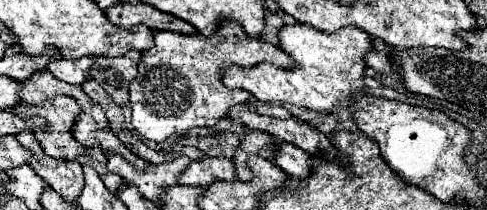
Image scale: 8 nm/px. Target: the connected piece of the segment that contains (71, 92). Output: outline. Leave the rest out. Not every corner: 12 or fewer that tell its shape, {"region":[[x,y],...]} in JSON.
{"region":[[49,71],[25,81],[21,99],[43,105],[55,95],[81,103],[101,129],[109,129],[101,105],[81,87],[57,79]]}

